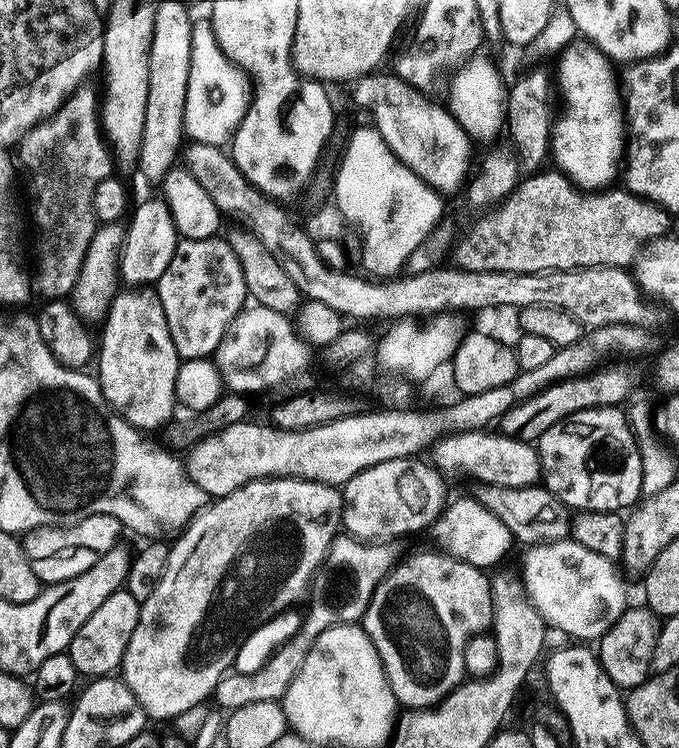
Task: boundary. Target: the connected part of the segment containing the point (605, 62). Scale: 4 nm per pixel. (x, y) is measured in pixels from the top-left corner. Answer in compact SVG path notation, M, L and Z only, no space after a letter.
M569 43L560 56L560 65L554 72L554 80L560 83L560 96L564 99L564 113L555 117L550 128L550 156L556 159L555 167L563 172L575 187L581 190L604 190L616 176L620 159L624 156L624 132L626 136L626 108L622 103L622 84L616 81L613 61L609 60L594 44Z

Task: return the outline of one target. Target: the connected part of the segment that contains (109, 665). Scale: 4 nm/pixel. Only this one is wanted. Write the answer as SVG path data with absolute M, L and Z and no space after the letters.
M121 590L110 594L106 602L82 622L78 634L74 634L66 649L79 672L88 678L104 678L121 667L124 652L140 621L140 606L141 601L133 598L127 590Z

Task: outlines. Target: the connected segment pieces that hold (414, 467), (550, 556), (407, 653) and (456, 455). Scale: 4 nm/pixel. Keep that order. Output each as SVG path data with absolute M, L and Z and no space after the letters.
M420 458L391 460L370 466L366 471L358 473L353 480L348 481L346 491L348 491L349 498L352 499L352 508L358 515L377 516L378 519L385 520L392 532L414 532L418 528L425 529L427 526L431 526L439 519L450 496L443 478L440 477L439 470L423 464Z
M571 538L534 544L525 552L528 553L524 556L522 592L549 629L557 628L558 631L573 636L576 639L573 641L576 642L596 642L610 626L614 626L614 622L618 622L618 618L624 613L626 601L620 576L616 573L617 565L613 561L602 558L602 554L594 554L594 550L586 550L586 546Z
M431 550L432 552L424 552L421 556L414 556L410 560L406 561L405 564L399 563L396 567L393 567L392 571L385 577L383 582L381 582L377 588L376 593L372 596L372 601L368 603L368 608L364 612L362 617L362 627L364 633L374 642L374 646L378 650L378 654L380 655L380 660L384 663L384 672L388 675L388 680L392 683L392 691L396 694L396 699L399 701L401 705L404 704L432 704L428 706L436 706L441 703L445 698L452 695L453 692L456 691L457 688L460 687L461 684L465 683L466 680L466 671L464 666L464 649L465 645L469 640L474 636L478 636L484 633L487 633L489 629L493 627L493 608L492 608L492 585L490 583L489 577L484 577L485 574L479 567L468 564L466 561L458 560L452 556L441 554L439 551Z
M479 430L455 432L451 435L452 458L465 470L485 484L498 485L504 490L531 487L542 476L542 463L539 451L529 442L516 439L498 432L490 434Z

